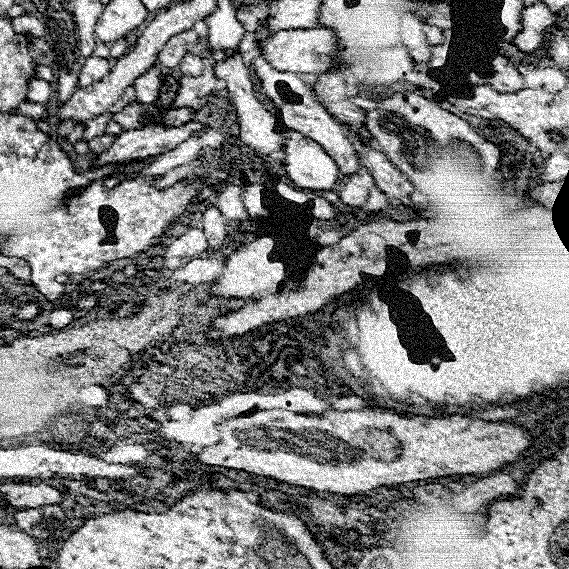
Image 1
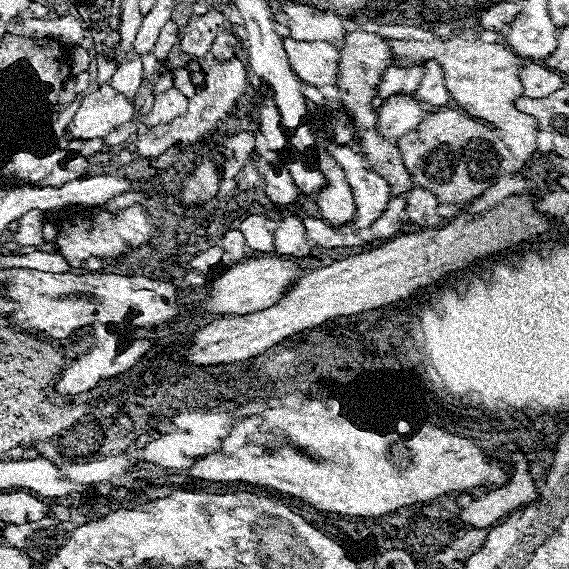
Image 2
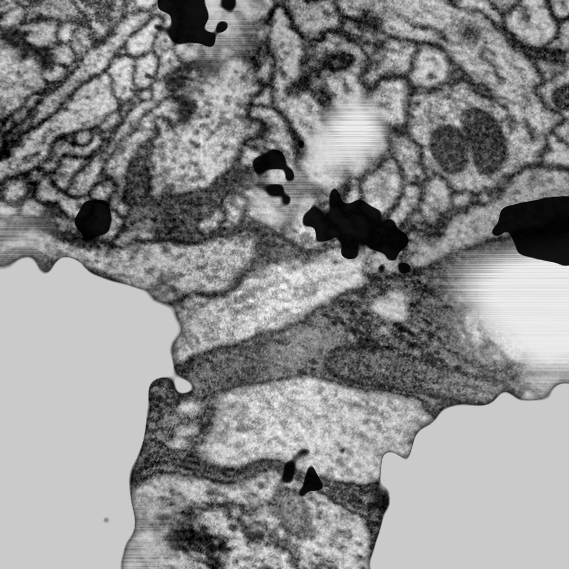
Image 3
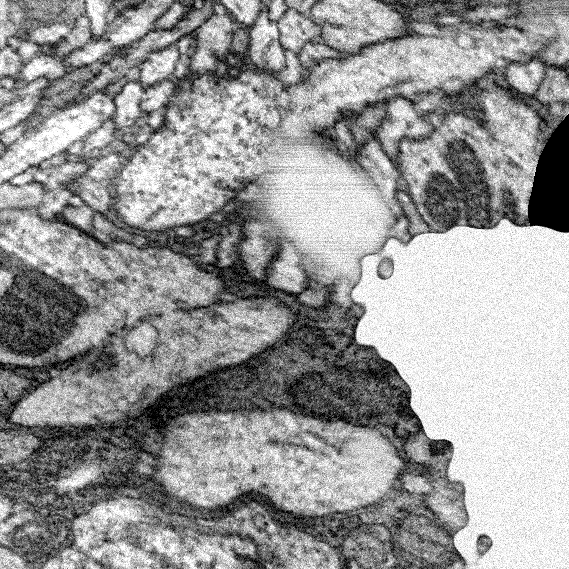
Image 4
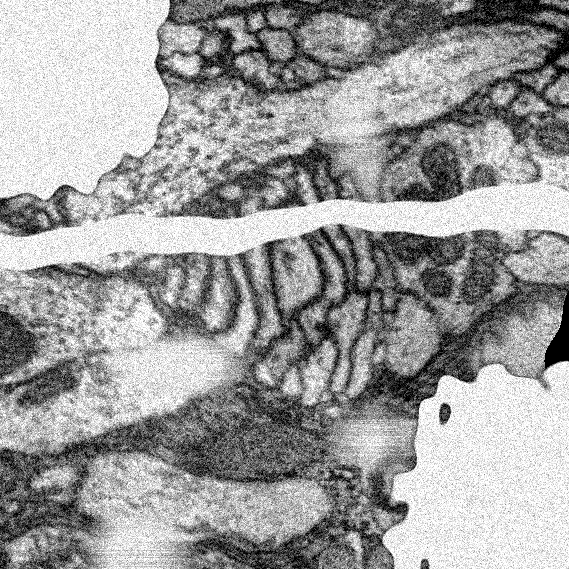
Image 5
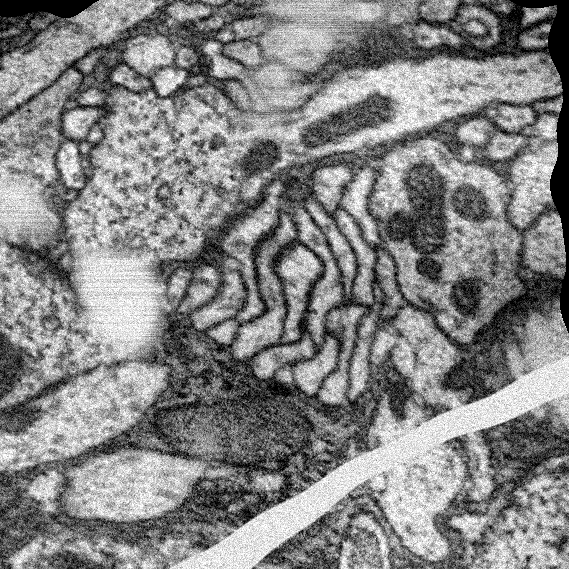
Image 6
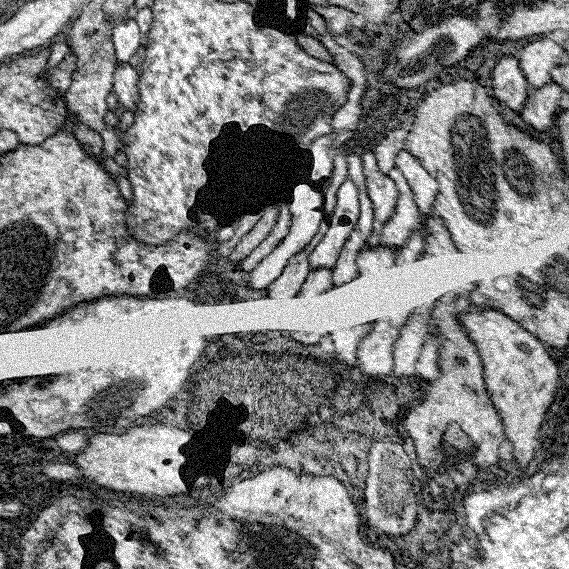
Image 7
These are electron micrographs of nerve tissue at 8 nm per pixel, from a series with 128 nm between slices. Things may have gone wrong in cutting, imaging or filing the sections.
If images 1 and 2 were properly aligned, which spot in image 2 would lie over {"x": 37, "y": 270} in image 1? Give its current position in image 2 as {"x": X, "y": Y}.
{"x": 58, "y": 258}

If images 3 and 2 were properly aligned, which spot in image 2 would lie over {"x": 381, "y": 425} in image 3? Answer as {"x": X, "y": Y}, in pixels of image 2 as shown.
{"x": 375, "y": 451}

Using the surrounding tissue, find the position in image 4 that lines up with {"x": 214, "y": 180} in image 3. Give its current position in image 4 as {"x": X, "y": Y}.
{"x": 208, "y": 206}

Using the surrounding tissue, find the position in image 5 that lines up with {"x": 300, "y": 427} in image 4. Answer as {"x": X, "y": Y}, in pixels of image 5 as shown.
{"x": 257, "y": 476}

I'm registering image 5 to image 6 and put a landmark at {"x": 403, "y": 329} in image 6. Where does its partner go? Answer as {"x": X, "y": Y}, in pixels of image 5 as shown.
{"x": 404, "y": 346}

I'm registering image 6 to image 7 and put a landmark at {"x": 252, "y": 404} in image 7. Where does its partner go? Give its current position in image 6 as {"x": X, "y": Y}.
{"x": 203, "y": 442}

